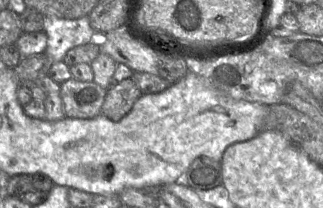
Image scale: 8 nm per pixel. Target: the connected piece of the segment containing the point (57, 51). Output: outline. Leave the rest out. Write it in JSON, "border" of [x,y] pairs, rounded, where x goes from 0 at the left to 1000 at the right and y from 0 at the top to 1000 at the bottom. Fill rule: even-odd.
{"border":[[[136,77],[133,149],[146,168],[139,260],[161,303],[195,293],[220,231],[297,188],[297,154],[282,130],[272,77],[241,91]]]}

